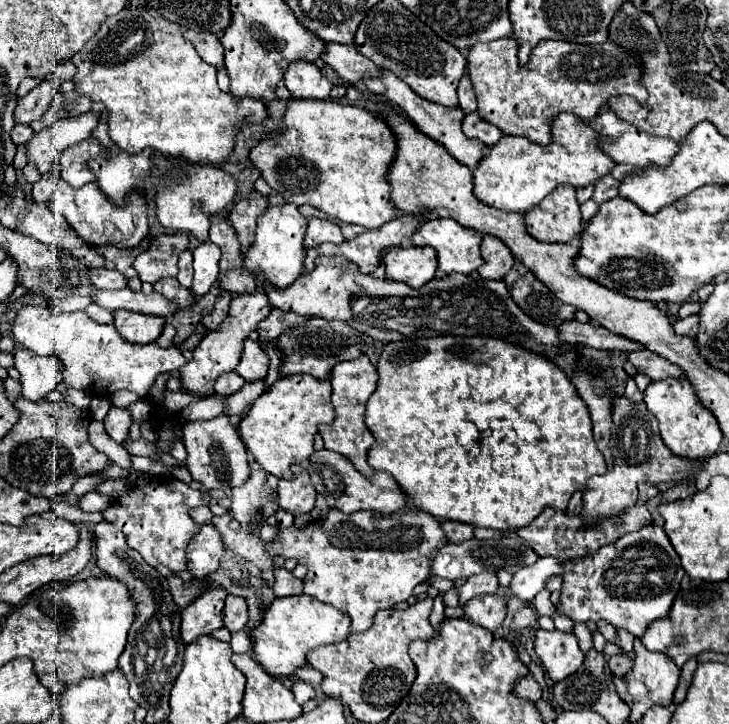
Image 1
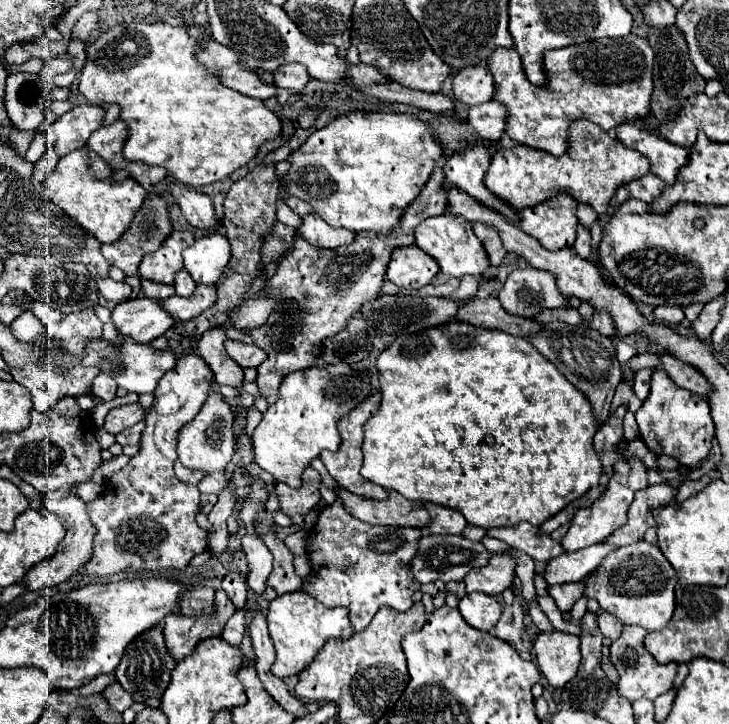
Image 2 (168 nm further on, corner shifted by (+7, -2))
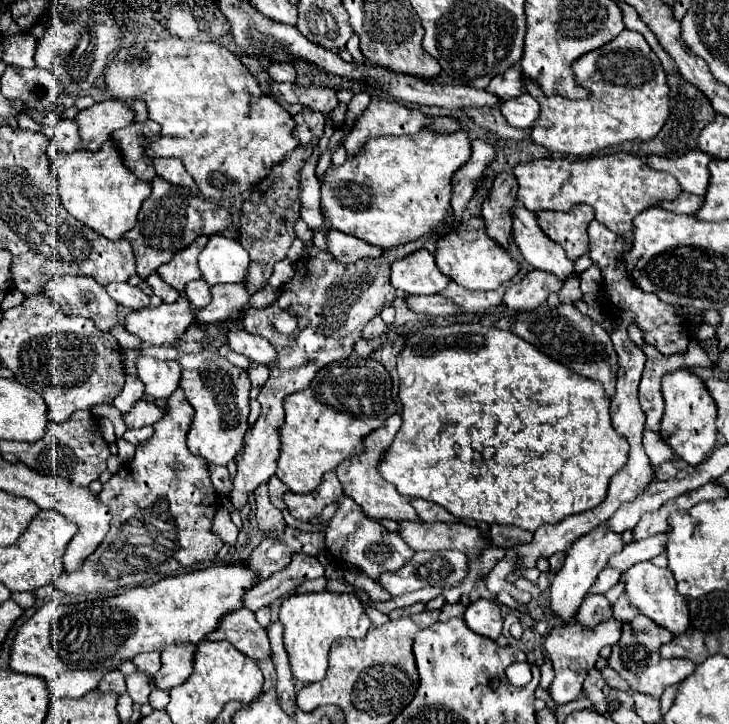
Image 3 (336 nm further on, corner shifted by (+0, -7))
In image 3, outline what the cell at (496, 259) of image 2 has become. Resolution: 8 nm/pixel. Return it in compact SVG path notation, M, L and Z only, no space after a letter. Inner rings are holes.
M498 174L490 194L482 206L482 218L486 222L486 232L500 246L508 246L508 238L512 234L512 208L516 206L518 182L514 174Z

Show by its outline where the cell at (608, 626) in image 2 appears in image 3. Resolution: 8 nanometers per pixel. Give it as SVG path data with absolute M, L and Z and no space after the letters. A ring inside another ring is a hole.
M622 594L614 604L612 604L612 612L616 614L616 618L624 620L624 622L630 622L634 616L638 616L638 612L630 606L630 602L626 602L626 594Z

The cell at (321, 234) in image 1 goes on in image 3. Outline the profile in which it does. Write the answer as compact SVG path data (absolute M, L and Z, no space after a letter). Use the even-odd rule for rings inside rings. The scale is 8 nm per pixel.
M326 230L326 236L330 254L342 264L354 264L360 258L378 258L382 254L382 250L378 250L376 246L366 246L366 242L362 242L360 238L338 234L338 230Z

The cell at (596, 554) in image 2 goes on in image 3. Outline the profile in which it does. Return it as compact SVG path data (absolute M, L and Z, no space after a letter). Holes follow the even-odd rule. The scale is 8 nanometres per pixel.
M654 534L650 538L644 538L642 542L632 542L628 546L624 546L624 550L620 554L610 556L608 566L618 568L618 570L628 570L630 566L638 564L638 562L646 562L656 558L658 554L666 552L666 538L668 534Z

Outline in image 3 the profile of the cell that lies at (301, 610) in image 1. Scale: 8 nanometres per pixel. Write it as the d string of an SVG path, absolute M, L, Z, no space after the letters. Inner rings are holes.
M318 592L318 594L292 594L280 606L280 622L284 624L284 646L290 658L292 674L296 680L310 684L326 676L328 652L338 638L364 638L370 628L364 604L354 594Z

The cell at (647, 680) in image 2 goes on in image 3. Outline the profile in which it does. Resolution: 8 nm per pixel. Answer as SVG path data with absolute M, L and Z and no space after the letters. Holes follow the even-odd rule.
M638 614L632 622L628 622L622 630L622 640L614 646L610 656L610 666L630 684L634 692L644 692L650 696L660 698L666 686L678 684L694 672L694 664L690 660L662 660L660 646L674 640L674 634L662 630L656 622L650 622L644 614Z

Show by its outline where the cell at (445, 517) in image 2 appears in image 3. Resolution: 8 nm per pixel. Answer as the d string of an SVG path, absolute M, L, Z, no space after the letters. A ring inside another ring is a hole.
M414 498L414 510L416 514L426 520L426 522L456 522L458 518L452 516L450 512L446 512L442 506L434 504L434 502L426 502L426 500L420 500L420 498Z

